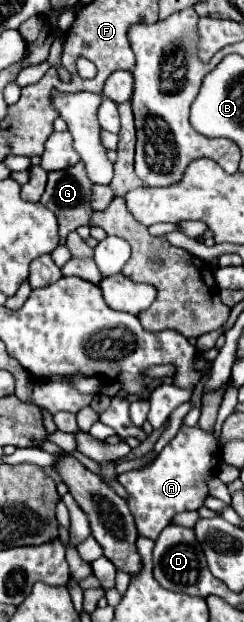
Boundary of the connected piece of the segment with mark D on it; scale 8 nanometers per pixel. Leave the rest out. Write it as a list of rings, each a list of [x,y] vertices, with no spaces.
[[[168,525],[160,537],[156,539],[156,545],[154,545],[154,577],[156,581],[168,589],[168,591],[176,591],[176,593],[188,593],[188,595],[198,595],[198,597],[208,597],[208,595],[218,595],[226,601],[228,593],[228,587],[224,587],[224,583],[220,583],[210,571],[208,571],[208,563],[206,563],[206,557],[204,557],[204,551],[194,535],[194,529],[186,529],[186,527],[180,527],[180,525]]]

